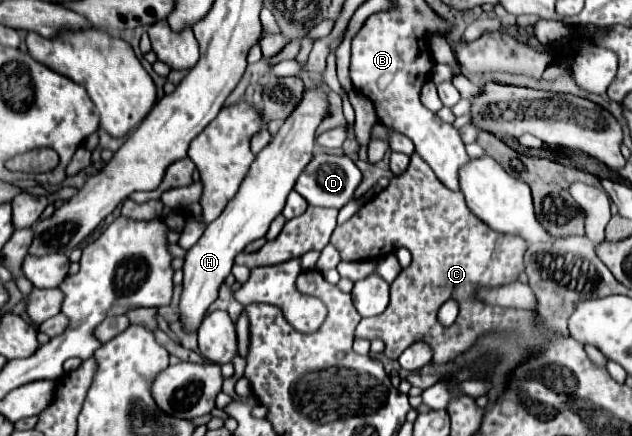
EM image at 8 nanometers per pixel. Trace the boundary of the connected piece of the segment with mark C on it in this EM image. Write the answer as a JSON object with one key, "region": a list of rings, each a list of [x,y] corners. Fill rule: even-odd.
{"region":[[[416,154],[410,156],[410,166],[404,174],[394,176],[378,196],[374,196],[370,202],[366,202],[350,220],[336,226],[332,234],[332,246],[340,252],[342,260],[356,262],[358,258],[370,258],[370,254],[390,254],[398,248],[408,248],[412,252],[412,263],[390,285],[390,301],[388,308],[372,318],[362,318],[356,336],[358,338],[380,338],[386,344],[384,354],[392,360],[396,360],[408,346],[422,340],[428,342],[434,350],[434,362],[448,362],[452,356],[468,350],[472,342],[478,338],[478,334],[498,328],[498,330],[520,330],[526,334],[530,342],[538,342],[538,338],[532,332],[532,314],[528,310],[516,310],[516,308],[500,308],[500,306],[488,306],[484,302],[474,300],[474,288],[476,286],[500,286],[514,282],[518,272],[524,272],[524,252],[526,242],[522,238],[516,238],[512,234],[500,234],[486,226],[480,218],[476,218],[460,192],[452,192],[442,186],[442,182],[436,178],[432,168],[428,168]],[[446,300],[458,300],[460,302],[460,316],[450,326],[444,328],[436,320],[438,308]]]}

